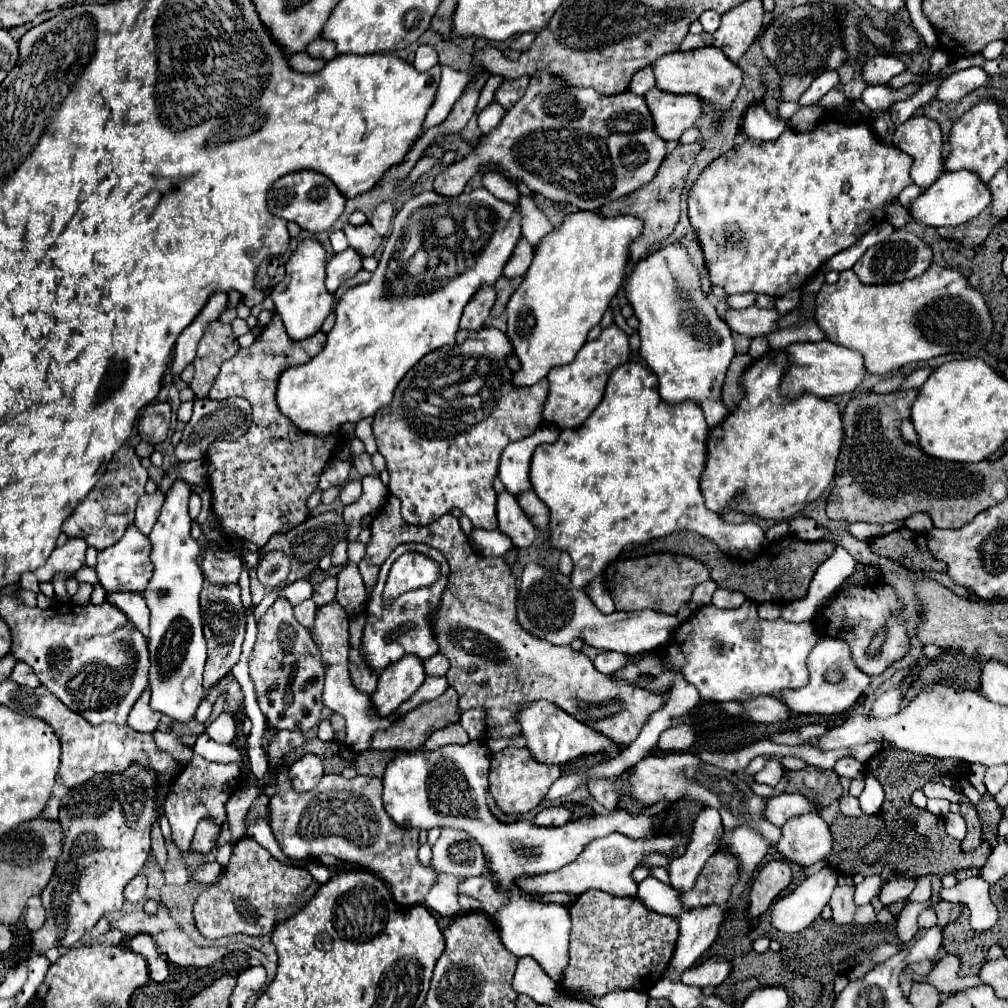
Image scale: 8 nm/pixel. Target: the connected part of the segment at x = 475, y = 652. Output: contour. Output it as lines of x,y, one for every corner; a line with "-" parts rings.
388,496
382,510
370,524
372,540
366,546
366,556
360,562
366,592
376,584
376,572
390,552
402,542
424,542
446,554
450,562
450,582
444,590
440,610
432,618
440,652
450,660
446,672
448,684
458,692
458,708
484,708
488,724
488,746
500,752
506,746
524,746
516,732
514,712
534,700
548,700
560,710
588,724
618,746
630,746
640,734
648,718
666,702
664,692
652,692
640,684
618,680
594,668
592,660
572,650
556,646
526,632
516,618
516,584
510,566
502,558
480,556
470,538
462,532
460,522
452,514
444,514
430,526
410,526
400,516
400,500

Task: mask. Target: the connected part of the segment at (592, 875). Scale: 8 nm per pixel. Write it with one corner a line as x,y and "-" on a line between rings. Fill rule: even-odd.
610,834
598,840
592,840
586,844
586,848
580,852
580,856
564,866
558,872
552,874
540,874
532,878
518,878
518,884
534,894
550,894
550,892
570,892
574,896
584,894
590,888
608,892
612,896
634,896
636,882
630,878
632,870
638,866
640,858
646,854
673,854
676,848
676,840
672,836
658,835
652,840
630,840
624,834

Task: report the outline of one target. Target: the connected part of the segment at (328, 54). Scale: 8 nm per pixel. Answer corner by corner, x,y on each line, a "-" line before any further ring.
318,38
314,40
312,44
308,44
308,54
314,56
314,58
324,58
324,60
332,60
338,56
336,52
336,44
332,40
326,40
326,38

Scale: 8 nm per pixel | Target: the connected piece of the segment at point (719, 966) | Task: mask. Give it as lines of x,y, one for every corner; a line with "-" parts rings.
708,960
702,962
694,968
690,968
688,972
684,972
682,982
686,986
698,986
698,988
706,988
706,986
718,986
724,982
724,978
730,972
730,962
726,960

